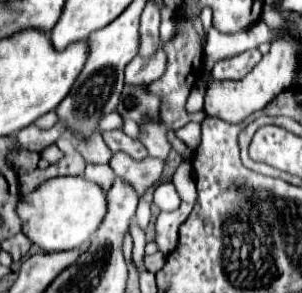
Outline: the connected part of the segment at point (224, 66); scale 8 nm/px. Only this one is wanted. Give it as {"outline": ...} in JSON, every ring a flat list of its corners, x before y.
{"outline":[[248,49,236,57,222,59,214,65,214,79,242,79,252,71,252,67,262,59,262,53,258,49]]}

